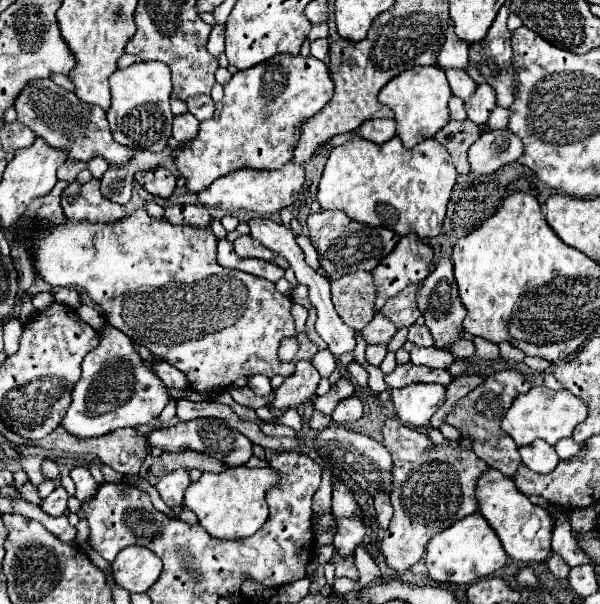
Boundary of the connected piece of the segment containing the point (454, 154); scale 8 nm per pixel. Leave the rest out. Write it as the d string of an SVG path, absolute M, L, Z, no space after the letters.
M449 120L447 126L433 136L439 144L447 148L447 152L453 158L453 164L457 168L459 176L469 174L469 162L467 162L467 150L471 144L481 136L481 126L471 122L471 120Z

